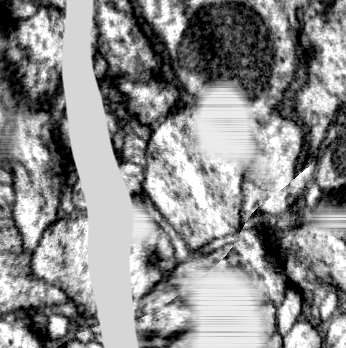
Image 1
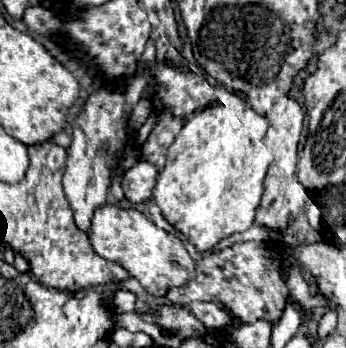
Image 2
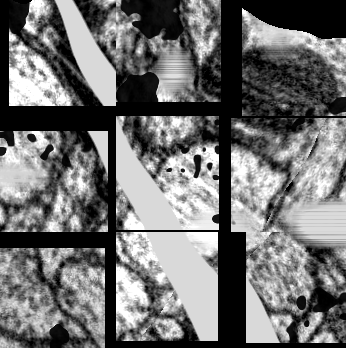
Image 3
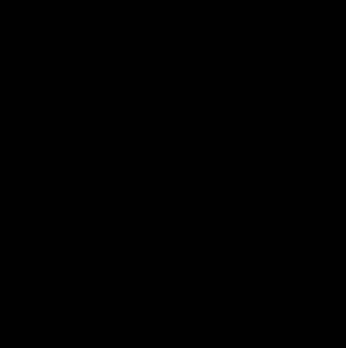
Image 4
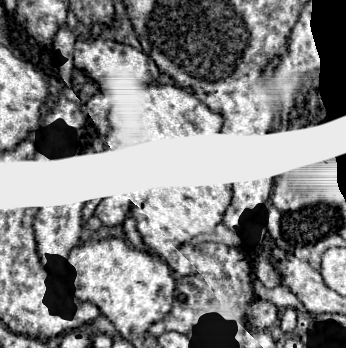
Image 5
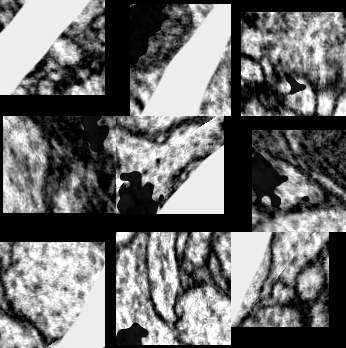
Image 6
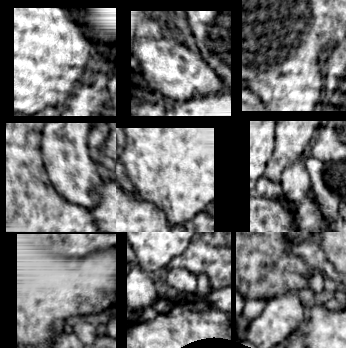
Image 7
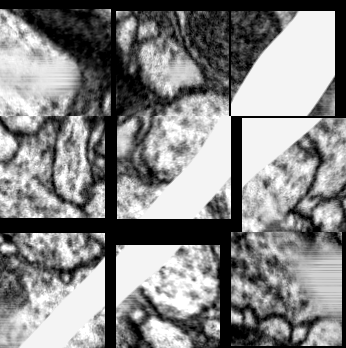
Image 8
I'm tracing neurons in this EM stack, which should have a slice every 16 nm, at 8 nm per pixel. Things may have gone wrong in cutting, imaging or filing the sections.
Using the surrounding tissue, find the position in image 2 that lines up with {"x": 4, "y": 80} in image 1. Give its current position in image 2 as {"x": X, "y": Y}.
{"x": 71, "y": 58}

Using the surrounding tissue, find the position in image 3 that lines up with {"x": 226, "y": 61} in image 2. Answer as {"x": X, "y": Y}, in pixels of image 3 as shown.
{"x": 261, "y": 103}

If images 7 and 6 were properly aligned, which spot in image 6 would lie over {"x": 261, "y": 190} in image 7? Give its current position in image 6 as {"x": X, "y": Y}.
{"x": 275, "y": 297}

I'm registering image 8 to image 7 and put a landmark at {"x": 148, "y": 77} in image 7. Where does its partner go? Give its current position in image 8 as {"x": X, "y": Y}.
{"x": 144, "y": 80}

